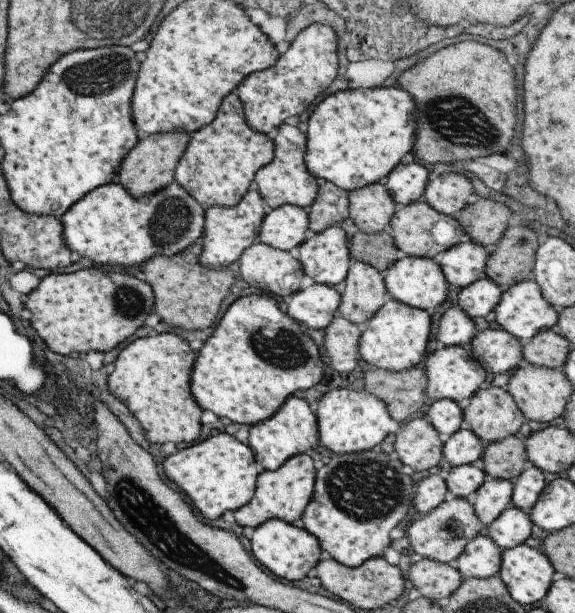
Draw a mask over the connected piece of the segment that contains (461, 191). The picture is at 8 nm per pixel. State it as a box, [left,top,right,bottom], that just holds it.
[422,172,474,216]

